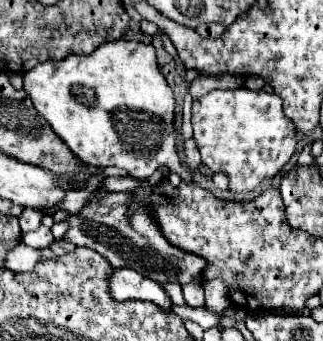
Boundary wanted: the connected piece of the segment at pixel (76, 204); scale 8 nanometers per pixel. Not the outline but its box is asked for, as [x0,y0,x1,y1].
[60,167,128,213]

